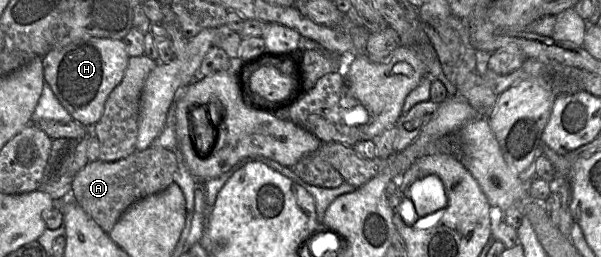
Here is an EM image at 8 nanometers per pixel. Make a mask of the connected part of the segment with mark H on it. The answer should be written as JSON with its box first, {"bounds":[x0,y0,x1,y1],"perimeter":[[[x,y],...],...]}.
{"bounds":[43,39,129,131],"perimeter":[[[83,39],[60,49],[50,50],[43,57],[44,80],[72,120],[90,131],[101,118],[109,94],[122,81],[128,60],[129,55],[122,40]]]}

